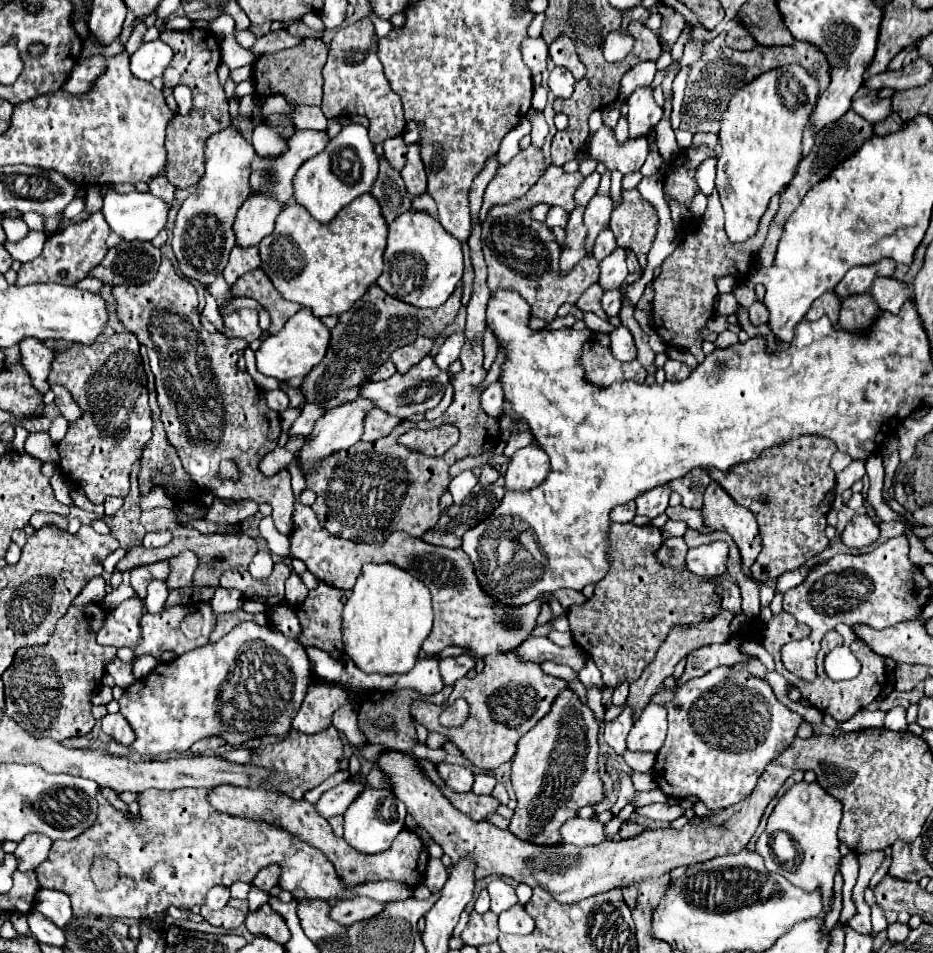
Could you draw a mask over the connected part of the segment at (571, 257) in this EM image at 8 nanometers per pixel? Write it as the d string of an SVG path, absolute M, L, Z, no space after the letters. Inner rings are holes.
M576 206L574 212L570 214L568 220L568 228L566 228L566 236L568 236L568 246L562 248L562 274L568 272L568 268L572 268L572 264L580 262L586 256L586 236L588 230L582 222L584 216L584 208Z

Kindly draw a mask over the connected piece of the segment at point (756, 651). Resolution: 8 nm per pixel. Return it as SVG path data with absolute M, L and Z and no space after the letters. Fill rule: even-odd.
M747 639L740 644L740 649L751 656L759 658L767 670L773 671L775 668L772 656L766 651L761 641Z

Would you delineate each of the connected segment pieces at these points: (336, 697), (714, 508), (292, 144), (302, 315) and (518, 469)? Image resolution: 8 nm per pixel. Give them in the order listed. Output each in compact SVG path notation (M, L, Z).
M312 682L292 726L302 734L316 734L326 730L332 724L332 714L344 704L356 706L356 702L352 702L342 688Z
M710 482L704 492L704 506L702 506L704 526L710 530L728 532L740 548L744 566L752 566L762 550L762 538L758 534L758 524L748 512L748 508L740 508L718 484Z
M296 130L294 136L288 140L288 148L286 152L282 152L280 156L276 158L262 158L262 156L254 156L252 164L250 164L250 192L256 194L256 192L262 192L262 194L268 194L272 198L276 198L280 202L280 206L284 208L292 198L294 198L294 192L292 192L292 180L294 180L294 174L298 172L298 168L312 156L316 156L318 152L322 152L328 144L328 136L326 132L316 132L316 130Z
M300 308L278 334L268 336L262 346L256 350L256 368L264 376L272 376L276 380L290 380L294 376L306 376L326 354L330 340L330 330L316 318L308 308Z
M530 444L526 448L520 448L508 462L506 470L506 488L508 490L528 490L536 488L546 474L548 474L550 462L542 448Z

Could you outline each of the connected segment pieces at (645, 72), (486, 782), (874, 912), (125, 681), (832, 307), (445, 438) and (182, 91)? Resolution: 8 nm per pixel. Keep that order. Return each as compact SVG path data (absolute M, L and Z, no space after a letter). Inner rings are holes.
M654 62L638 64L630 72L626 72L624 78L622 78L622 86L620 86L618 100L624 100L626 96L630 96L640 86L650 86L650 82L654 80L654 74L656 74L656 64Z
M476 774L474 776L474 786L472 786L472 792L474 794L490 794L496 786L496 778L490 776L490 774Z
M880 906L871 907L871 924L872 932L879 933L886 930L886 918L884 918L884 910Z
M119 658L106 664L106 673L110 674L114 678L115 684L124 690L136 681L132 663L122 662Z
M834 292L822 294L812 308L806 314L806 320L820 320L822 316L828 316L832 320L832 326L838 326L838 312L840 312L840 300L834 296Z
M442 424L432 430L412 428L404 432L398 442L416 452L424 452L426 456L442 456L452 444L458 442L458 430L450 424Z
M174 86L172 88L174 92L174 98L176 98L176 104L178 104L178 114L188 114L192 110L192 92L186 88L186 86Z

